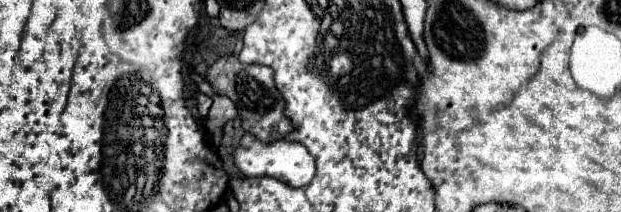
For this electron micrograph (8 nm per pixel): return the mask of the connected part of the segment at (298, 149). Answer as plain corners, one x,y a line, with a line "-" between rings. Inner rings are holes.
278,139
274,143
264,143
263,159
257,158
257,169
253,169
253,175
276,177
288,187
306,187
314,173
316,173
316,161
310,155
310,151
298,143
288,139

